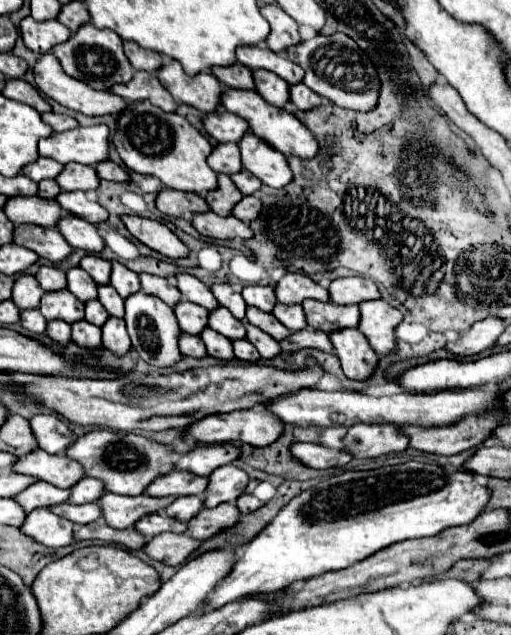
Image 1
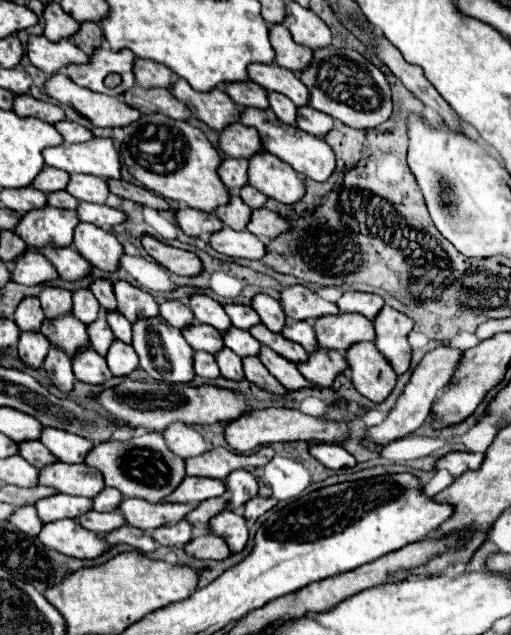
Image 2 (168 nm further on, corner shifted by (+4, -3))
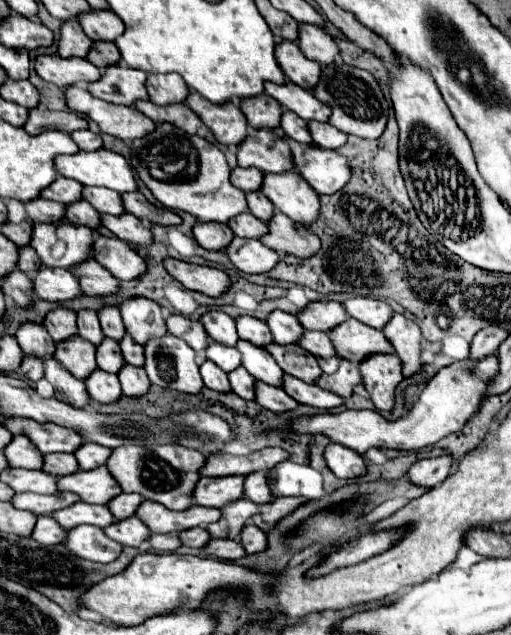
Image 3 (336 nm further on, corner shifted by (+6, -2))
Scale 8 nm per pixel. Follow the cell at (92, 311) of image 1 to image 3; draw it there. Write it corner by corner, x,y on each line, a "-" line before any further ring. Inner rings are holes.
104,336
102,344
98,344
98,348
96,348
96,360
98,360
98,368
116,374
120,370
120,366
124,364
118,342

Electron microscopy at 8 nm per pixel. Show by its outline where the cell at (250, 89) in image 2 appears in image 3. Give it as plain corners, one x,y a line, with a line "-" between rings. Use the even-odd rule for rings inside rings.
268,94
254,96
254,100
242,100
240,110
248,118
252,128
278,128
282,106

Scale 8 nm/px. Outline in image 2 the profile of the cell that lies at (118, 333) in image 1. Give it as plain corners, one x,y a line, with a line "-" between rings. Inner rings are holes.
122,341
112,343
112,349
108,351
106,361
108,361
112,375
116,377
128,377
134,369
138,369
136,351
130,345
124,345

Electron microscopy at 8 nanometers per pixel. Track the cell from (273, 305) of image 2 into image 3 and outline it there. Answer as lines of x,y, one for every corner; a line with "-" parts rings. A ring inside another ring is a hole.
274,310
274,312
270,312
266,322
274,336
274,342
278,342
278,344
294,344
302,336
302,326
300,326
298,318
288,312

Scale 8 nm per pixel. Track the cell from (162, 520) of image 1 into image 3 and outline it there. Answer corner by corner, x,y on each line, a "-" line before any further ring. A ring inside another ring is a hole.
188,528
186,532
180,532
178,538
182,540
184,546
192,546
192,548
202,548
202,544
206,544
210,540
210,534
204,528

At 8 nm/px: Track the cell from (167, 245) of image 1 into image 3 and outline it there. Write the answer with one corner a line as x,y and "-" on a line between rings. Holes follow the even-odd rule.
166,258
162,264
172,278
184,284
184,288
204,292
208,296
220,296
230,284
226,272
218,268
190,264
190,262
176,260
176,258

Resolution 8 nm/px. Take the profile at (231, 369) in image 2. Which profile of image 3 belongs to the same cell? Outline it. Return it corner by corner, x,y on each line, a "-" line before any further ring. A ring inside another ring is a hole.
238,368
234,372
228,372
228,380
232,386
232,392
236,392
244,400
254,400
254,378
246,372
246,368

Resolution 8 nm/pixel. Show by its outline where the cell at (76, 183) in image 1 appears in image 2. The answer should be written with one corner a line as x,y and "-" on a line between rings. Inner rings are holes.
72,175
66,191
74,195
78,201
98,203
98,205
104,205
110,195
106,181
100,181
100,177
84,177
84,175

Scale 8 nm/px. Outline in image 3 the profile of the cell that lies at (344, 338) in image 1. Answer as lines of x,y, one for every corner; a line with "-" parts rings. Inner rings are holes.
374,354
358,364
362,384
378,410
392,410
394,390
402,380
402,362
394,354

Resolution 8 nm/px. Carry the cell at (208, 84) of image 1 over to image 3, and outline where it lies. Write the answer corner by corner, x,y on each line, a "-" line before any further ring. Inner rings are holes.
196,92
188,94
186,104
212,130
214,138
220,144
236,146
248,136
248,122
238,104
226,104
226,108
218,108
216,104
210,104
210,100
198,96

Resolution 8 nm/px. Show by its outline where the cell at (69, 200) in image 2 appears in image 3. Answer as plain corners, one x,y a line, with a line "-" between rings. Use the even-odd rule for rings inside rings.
78,200
78,204
68,204
66,218
74,224
84,224
90,228
100,226
100,214
86,200

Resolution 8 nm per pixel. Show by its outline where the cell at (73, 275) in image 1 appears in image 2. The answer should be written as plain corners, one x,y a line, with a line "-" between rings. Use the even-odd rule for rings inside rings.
78,289
74,295
74,317
80,319
84,325
90,325
98,319
100,315
100,305
96,305
96,297
88,289

